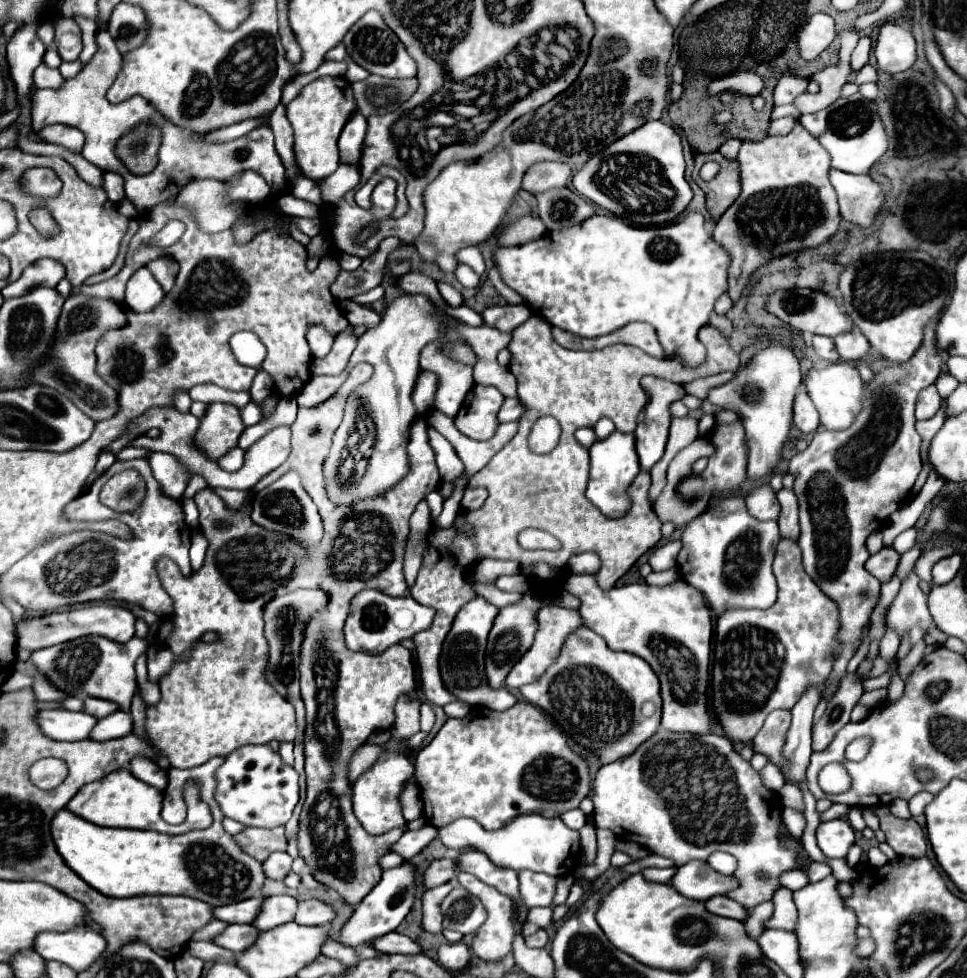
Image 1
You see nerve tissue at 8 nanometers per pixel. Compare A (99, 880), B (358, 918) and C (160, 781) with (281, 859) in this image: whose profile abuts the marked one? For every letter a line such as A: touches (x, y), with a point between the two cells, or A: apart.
A: touches (263, 870)
B: apart
C: apart

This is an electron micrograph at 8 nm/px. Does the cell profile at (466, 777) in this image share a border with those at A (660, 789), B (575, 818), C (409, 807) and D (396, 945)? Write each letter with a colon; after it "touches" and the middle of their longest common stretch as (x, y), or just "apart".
A: touches (591, 788)
B: touches (568, 810)
C: touches (419, 795)
D: apart

